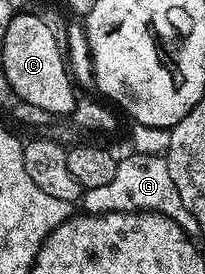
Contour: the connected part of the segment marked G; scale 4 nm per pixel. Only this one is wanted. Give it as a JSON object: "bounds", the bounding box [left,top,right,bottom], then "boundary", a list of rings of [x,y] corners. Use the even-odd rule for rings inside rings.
{"bounds":[83,155,182,214],"boundary":[[[164,155],[121,156],[115,175],[104,186],[86,188],[83,192],[84,211],[89,214],[106,212],[164,212],[177,214],[182,211],[181,199],[171,182],[171,170],[167,170]]]}

